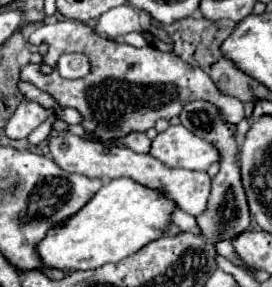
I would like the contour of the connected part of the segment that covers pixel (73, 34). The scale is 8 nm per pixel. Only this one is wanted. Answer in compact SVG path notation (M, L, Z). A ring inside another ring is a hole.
M64 20L54 24L38 26L29 38L34 44L46 42L50 46L48 54L42 58L54 68L52 74L44 76L38 72L36 64L28 64L20 78L52 94L58 104L76 108L82 114L80 126L86 130L86 138L96 140L104 146L116 146L118 138L124 138L130 132L146 132L156 124L156 120L170 120L180 114L186 102L206 100L220 110L224 122L238 124L244 118L244 106L232 96L220 94L214 82L198 66L188 66L172 52L160 52L154 46L134 48L128 44L118 44L106 40L104 36L94 34L88 24ZM64 52L82 52L90 58L90 74L80 80L66 80L58 74L56 64Z

